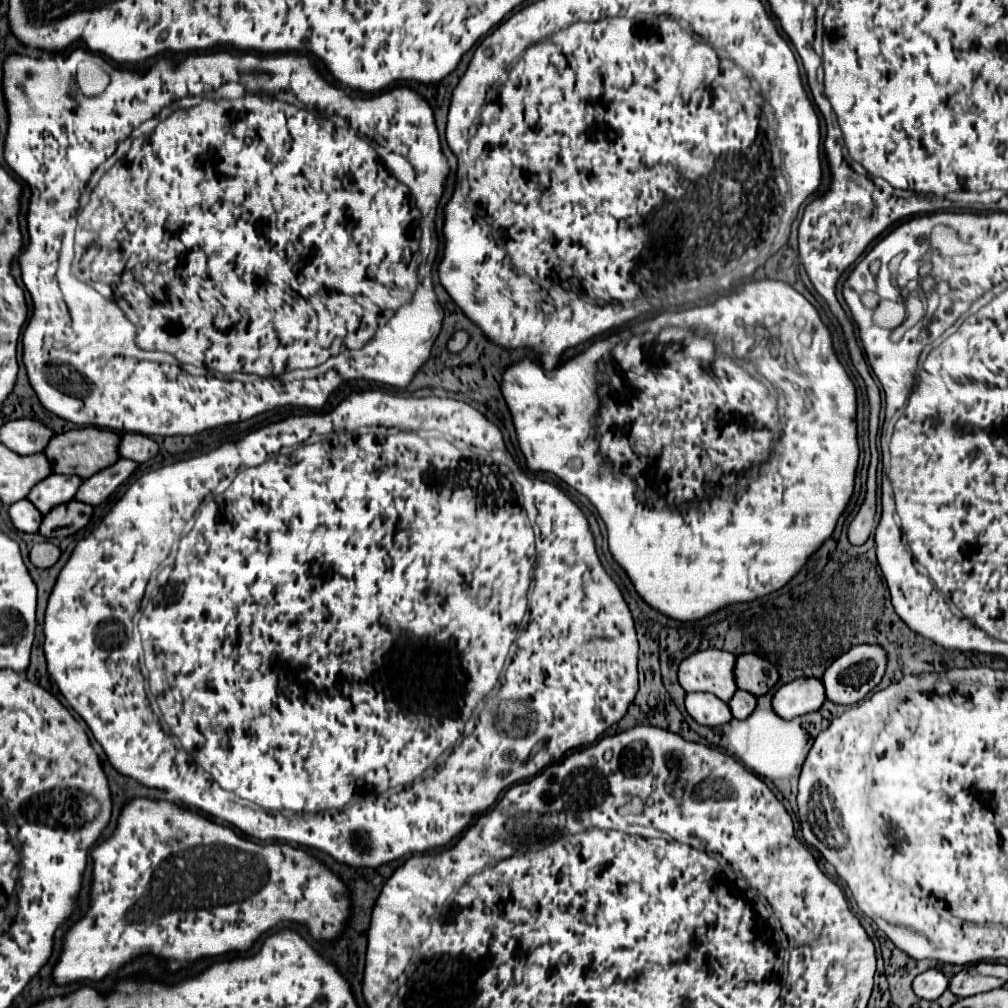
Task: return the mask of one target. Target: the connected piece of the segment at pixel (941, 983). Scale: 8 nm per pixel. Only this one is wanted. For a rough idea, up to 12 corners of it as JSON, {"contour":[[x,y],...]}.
{"contour":[[938,969],[916,975],[912,989],[934,1001],[948,989],[948,977]]}

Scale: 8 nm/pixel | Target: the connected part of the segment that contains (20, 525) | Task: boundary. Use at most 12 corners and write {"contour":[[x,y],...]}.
{"contour":[[28,499],[10,505],[12,525],[36,533],[42,519]]}

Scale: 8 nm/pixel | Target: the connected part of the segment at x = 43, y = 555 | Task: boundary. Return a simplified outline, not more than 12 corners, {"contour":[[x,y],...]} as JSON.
{"contour":[[36,543],[30,549],[32,565],[52,567],[60,549],[52,543]]}

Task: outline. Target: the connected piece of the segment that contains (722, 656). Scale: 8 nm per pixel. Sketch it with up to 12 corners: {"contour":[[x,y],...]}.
{"contour":[[720,649],[688,655],[678,667],[686,693],[728,701],[736,655]]}

